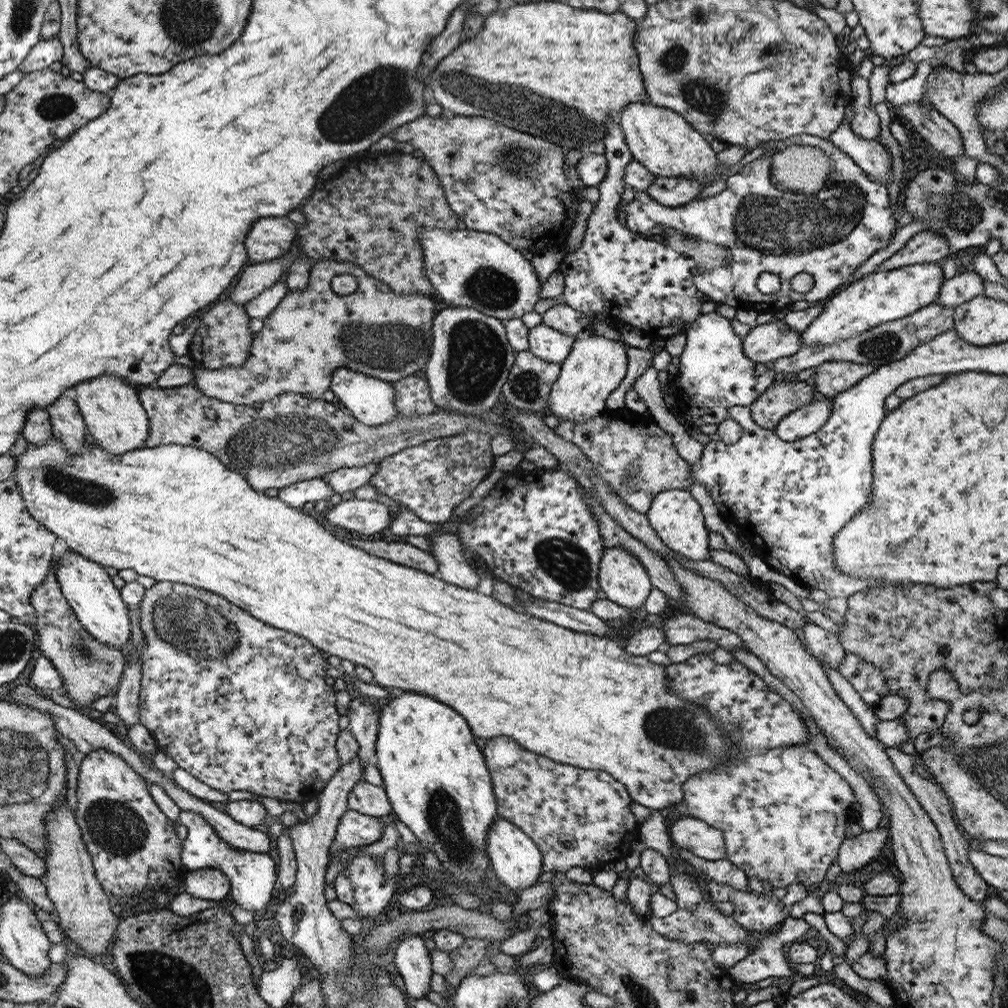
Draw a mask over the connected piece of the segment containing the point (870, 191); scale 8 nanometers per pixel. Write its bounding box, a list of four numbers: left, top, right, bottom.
[620,136,896,314]

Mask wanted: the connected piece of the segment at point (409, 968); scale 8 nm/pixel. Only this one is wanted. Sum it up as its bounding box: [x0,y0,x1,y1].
[392,934,434,999]

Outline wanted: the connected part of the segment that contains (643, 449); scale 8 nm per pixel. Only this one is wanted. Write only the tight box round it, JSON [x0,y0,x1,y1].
[553,408,692,512]

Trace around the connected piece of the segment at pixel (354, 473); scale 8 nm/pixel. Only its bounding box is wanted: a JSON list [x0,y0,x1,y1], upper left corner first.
[324,460,380,494]

